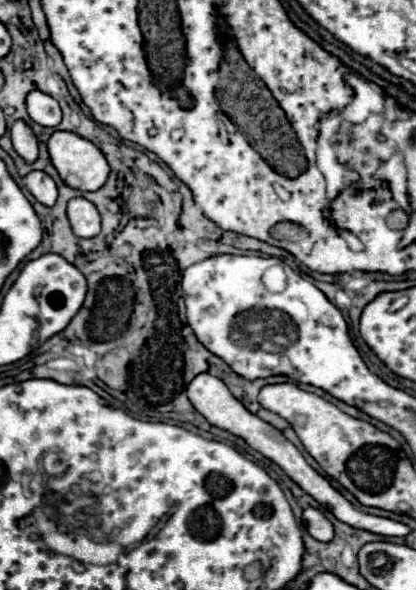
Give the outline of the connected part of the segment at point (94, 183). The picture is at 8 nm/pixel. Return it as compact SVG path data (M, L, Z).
M56 130L50 140L48 140L48 152L50 152L50 160L54 164L54 168L58 170L60 178L64 180L66 186L76 188L76 190L98 190L104 186L108 174L110 174L110 166L104 158L104 154L100 152L98 146L94 146L90 140L74 134L74 132L60 132Z

